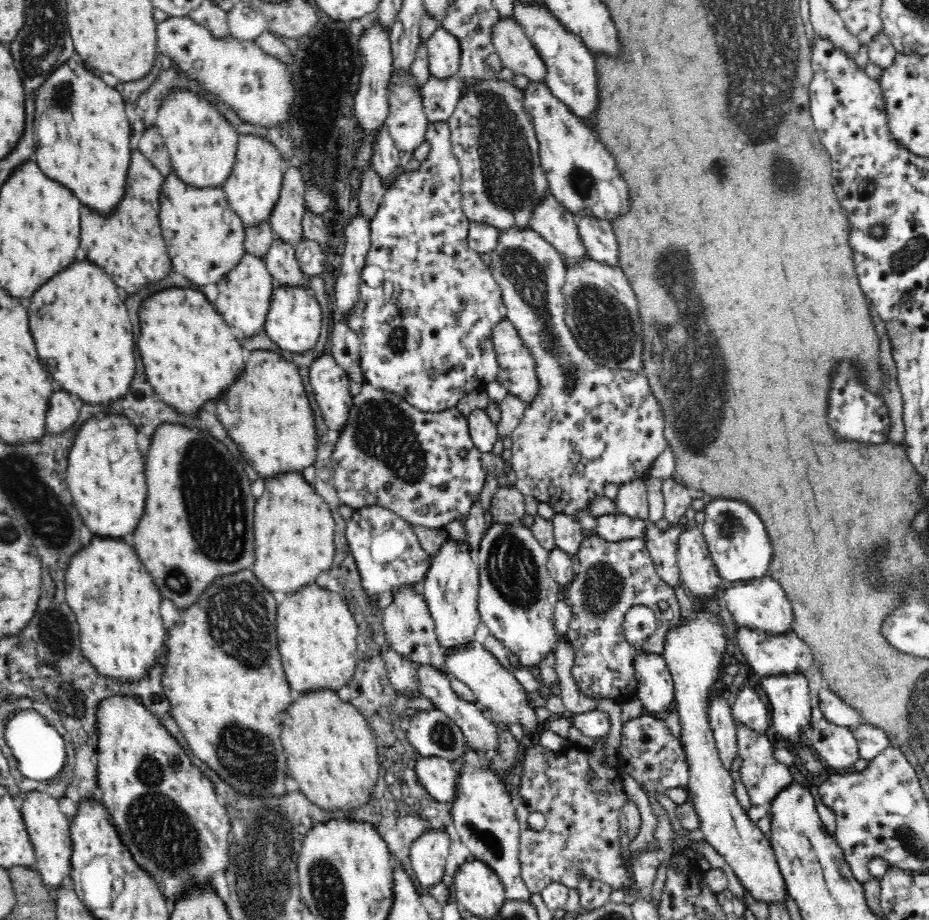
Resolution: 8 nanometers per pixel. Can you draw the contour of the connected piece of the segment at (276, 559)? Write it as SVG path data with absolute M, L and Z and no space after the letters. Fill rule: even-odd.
M304 475L282 476L274 480L274 484L268 484L268 492L272 498L260 498L256 502L256 556L258 560L252 566L252 572L260 580L260 584L274 594L284 594L288 597L301 592L308 584L312 584L322 572L328 572L333 568L333 561L336 556L334 543L334 519L331 511L322 500L321 496L314 492L314 489L306 482Z

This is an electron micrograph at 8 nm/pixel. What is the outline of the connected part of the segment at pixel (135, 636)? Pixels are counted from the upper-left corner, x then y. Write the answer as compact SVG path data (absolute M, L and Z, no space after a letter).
M94 540L86 552L78 552L66 572L66 600L80 624L82 654L98 674L136 682L146 676L146 668L150 672L160 662L166 642L160 618L162 596L128 544Z

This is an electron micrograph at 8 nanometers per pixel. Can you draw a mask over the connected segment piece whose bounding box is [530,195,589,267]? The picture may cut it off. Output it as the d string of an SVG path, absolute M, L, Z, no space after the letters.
M552 195L534 210L530 228L554 247L563 266L578 266L589 256L580 237L575 215L568 212Z

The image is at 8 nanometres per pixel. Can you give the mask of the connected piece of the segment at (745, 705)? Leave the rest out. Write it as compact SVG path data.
M746 686L744 690L739 690L736 701L731 707L736 722L746 723L748 728L754 730L762 738L768 738L771 735L768 732L770 710L768 710L768 704L762 702L756 688Z

